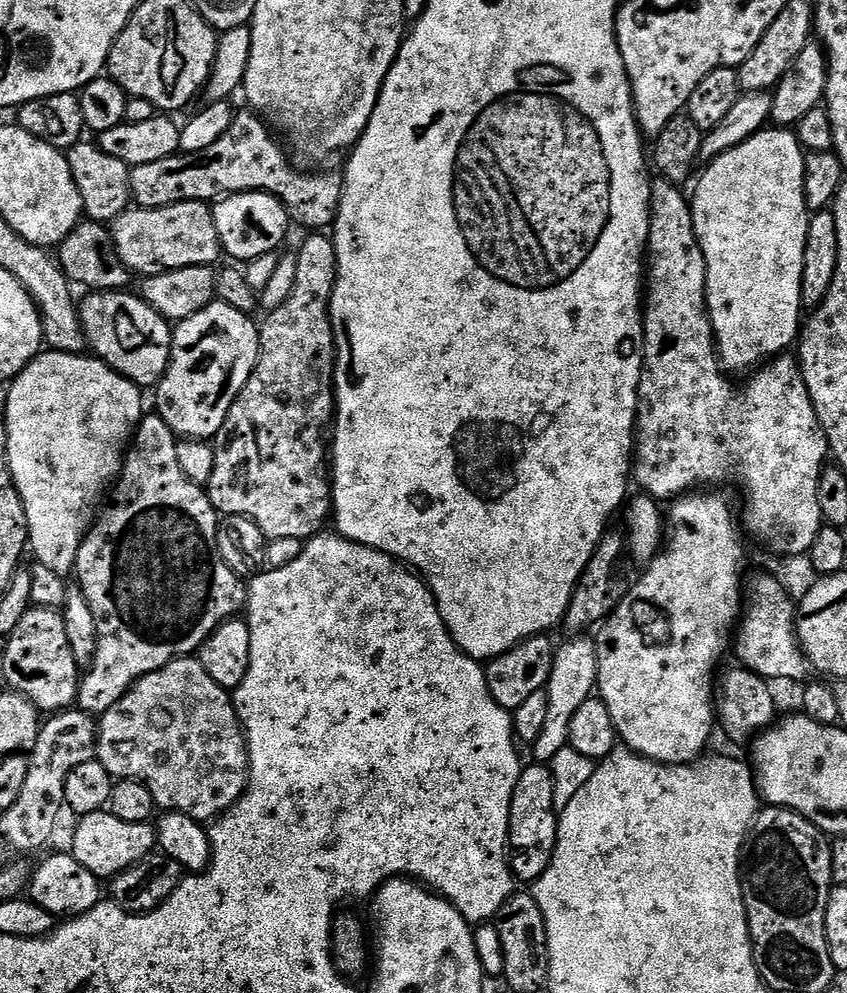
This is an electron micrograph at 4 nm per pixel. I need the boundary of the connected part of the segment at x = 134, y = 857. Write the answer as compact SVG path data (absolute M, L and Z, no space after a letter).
M107 810L86 814L75 822L77 824L72 832L71 856L101 881L111 881L119 872L125 872L142 858L157 851L156 829L151 823L122 822L122 818L114 818L114 814Z

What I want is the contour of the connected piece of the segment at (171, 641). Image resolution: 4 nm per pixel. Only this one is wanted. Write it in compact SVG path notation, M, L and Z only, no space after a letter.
M148 414L140 421L127 449L120 475L111 489L112 505L97 515L93 525L88 529L88 535L80 544L76 567L74 569L75 583L83 592L86 602L90 606L90 614L94 614L96 623L96 656L90 667L83 673L80 681L80 692L76 696L79 711L88 713L93 718L104 715L110 706L114 706L129 690L138 683L146 674L154 670L162 670L172 660L183 660L199 653L200 647L210 639L212 631L225 620L239 617L245 611L248 602L248 590L245 581L236 575L230 566L218 554L216 545L216 529L218 527L218 513L216 507L210 502L207 491L201 485L190 482L186 474L182 474L182 466L178 466L178 450L176 449L178 437L176 433L166 426L166 422L159 414Z

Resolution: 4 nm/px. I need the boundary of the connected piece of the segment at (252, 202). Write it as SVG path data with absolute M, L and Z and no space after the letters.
M243 192L223 197L211 205L211 210L225 257L233 256L241 262L262 258L262 254L277 251L288 236L290 221L284 203L265 192Z

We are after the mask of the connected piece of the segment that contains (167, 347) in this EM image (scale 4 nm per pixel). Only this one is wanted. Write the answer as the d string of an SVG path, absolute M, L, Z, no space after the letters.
M128 290L115 292L92 292L79 305L80 321L84 327L84 337L88 339L88 348L104 363L108 364L118 374L125 376L127 380L133 380L141 389L148 390L160 383L160 379L166 374L170 354L172 353L173 325L165 320L158 310L140 299L139 295Z

